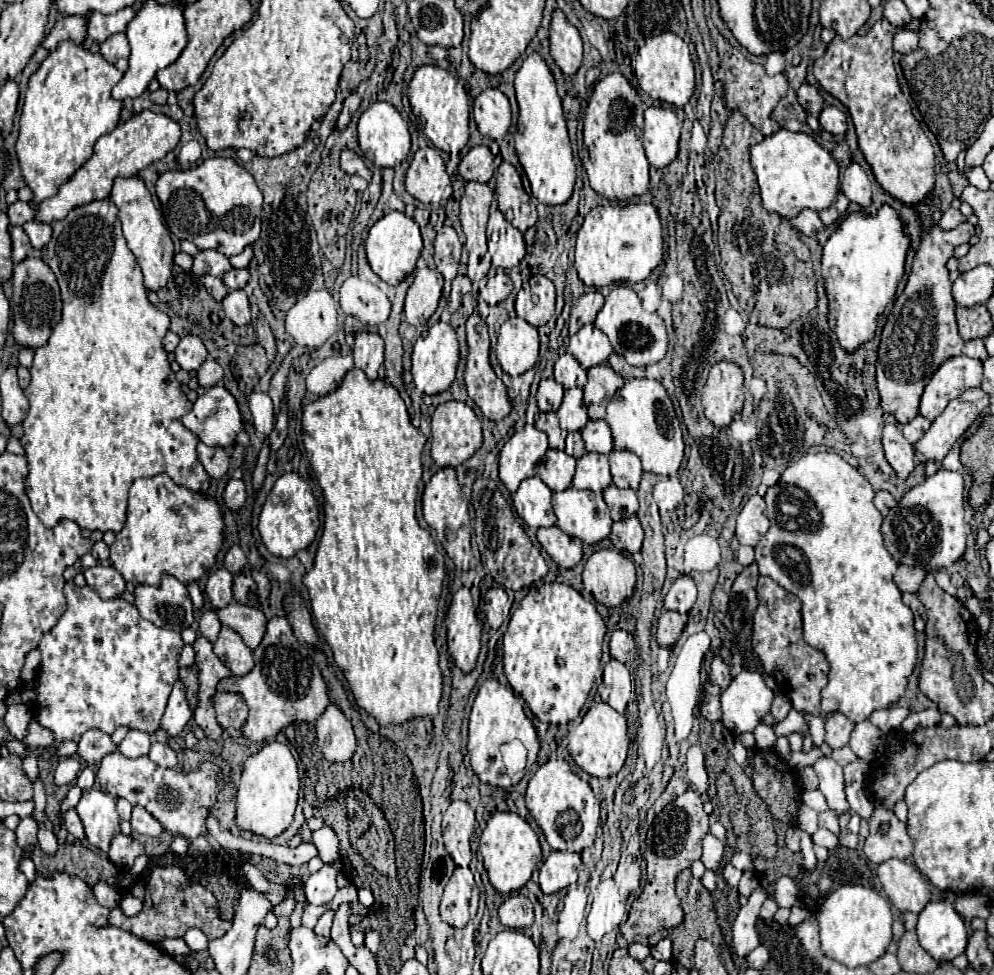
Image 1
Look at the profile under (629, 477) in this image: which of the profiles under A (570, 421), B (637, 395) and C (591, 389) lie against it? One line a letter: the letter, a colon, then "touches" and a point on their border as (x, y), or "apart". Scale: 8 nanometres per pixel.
A: apart
B: touches (633, 453)
C: apart

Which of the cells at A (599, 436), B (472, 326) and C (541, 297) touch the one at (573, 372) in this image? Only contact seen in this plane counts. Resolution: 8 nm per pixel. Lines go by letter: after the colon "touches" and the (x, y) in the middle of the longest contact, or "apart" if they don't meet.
A: apart
B: apart
C: apart

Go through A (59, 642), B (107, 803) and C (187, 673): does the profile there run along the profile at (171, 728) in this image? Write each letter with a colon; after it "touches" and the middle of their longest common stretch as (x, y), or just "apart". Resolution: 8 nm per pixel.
A: touches (166, 704)
B: apart
C: touches (184, 695)

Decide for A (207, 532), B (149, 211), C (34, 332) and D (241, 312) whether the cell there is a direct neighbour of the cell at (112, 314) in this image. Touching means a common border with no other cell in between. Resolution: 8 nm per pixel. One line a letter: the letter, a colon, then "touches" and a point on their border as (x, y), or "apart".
A: touches (148, 477)
B: touches (127, 244)
C: touches (60, 298)
D: apart

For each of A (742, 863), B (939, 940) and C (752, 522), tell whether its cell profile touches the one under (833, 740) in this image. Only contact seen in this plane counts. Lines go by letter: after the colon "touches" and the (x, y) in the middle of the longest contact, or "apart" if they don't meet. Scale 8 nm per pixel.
A: apart
B: apart
C: apart

